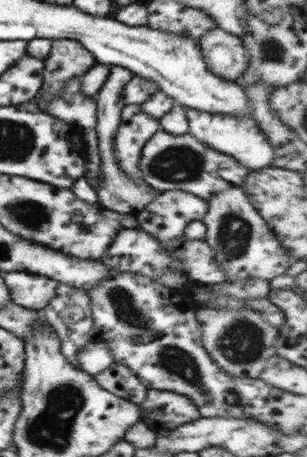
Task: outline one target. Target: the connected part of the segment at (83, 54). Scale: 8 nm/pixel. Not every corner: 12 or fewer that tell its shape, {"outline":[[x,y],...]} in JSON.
{"outline":[[75,39],[52,40],[34,97],[51,102],[67,81],[95,65]]}

